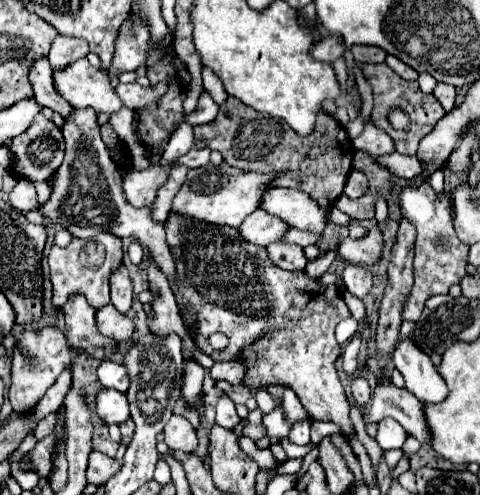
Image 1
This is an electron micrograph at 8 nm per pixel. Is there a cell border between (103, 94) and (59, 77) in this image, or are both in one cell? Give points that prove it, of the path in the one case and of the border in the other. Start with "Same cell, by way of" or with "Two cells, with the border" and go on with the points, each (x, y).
Same cell, by way of (81, 84)

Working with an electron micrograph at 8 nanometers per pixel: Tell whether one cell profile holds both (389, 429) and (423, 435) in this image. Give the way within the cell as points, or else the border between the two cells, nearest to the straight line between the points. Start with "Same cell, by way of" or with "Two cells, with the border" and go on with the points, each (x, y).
Two cells, with the border (378, 424), (381, 421), (384, 421), (386, 418), (390, 417), (394, 420), (397, 420), (404, 427), (404, 430), (407, 430), (409, 433)

